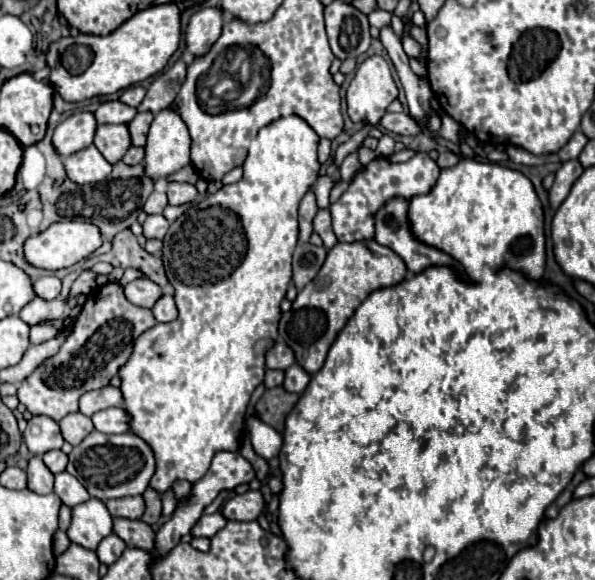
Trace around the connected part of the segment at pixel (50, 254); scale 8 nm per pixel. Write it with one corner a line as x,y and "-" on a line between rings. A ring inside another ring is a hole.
60,221
60,223
52,223
46,231
28,237
24,241
24,257
30,265
38,269
56,271
76,265
78,261
92,255
100,245
102,245
102,235
96,225
84,221

